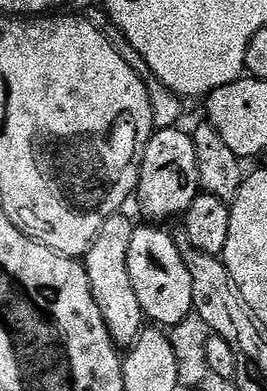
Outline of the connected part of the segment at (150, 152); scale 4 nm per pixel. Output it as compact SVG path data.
M179 127L174 129L156 129L150 143L144 152L144 162L140 168L140 183L138 198L140 209L148 217L153 217L153 222L164 223L167 217L183 218L184 212L194 203L196 194L201 192L200 176L198 175L198 151L194 151L194 143L190 135L183 134Z

